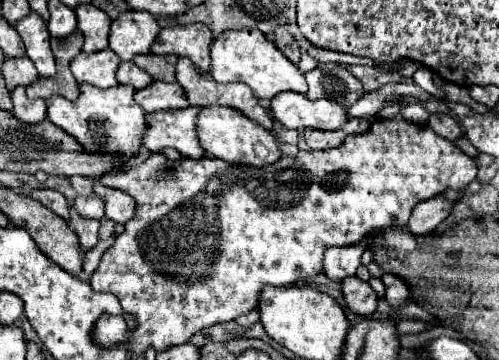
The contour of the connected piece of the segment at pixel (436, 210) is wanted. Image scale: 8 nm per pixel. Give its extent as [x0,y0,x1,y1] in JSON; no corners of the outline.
[407,194,455,236]

